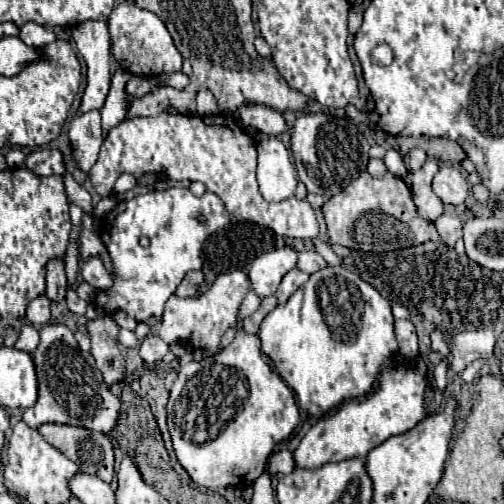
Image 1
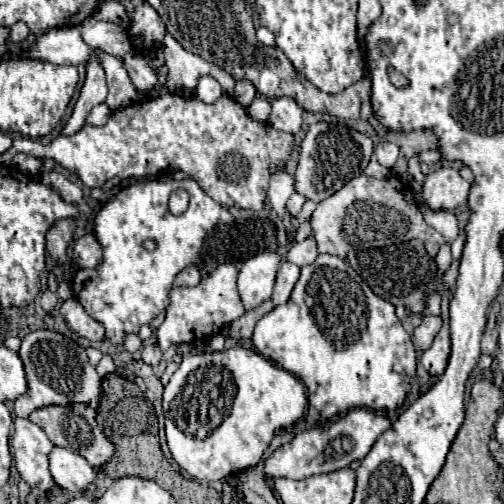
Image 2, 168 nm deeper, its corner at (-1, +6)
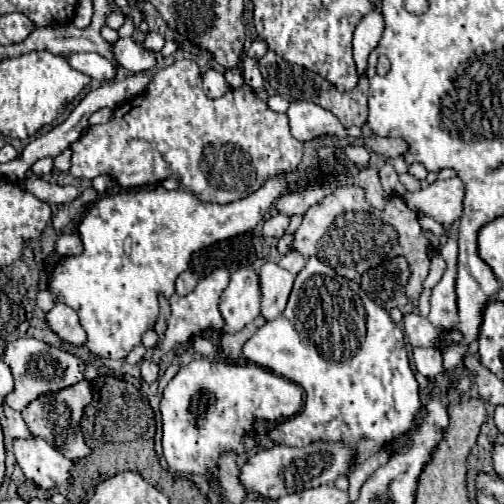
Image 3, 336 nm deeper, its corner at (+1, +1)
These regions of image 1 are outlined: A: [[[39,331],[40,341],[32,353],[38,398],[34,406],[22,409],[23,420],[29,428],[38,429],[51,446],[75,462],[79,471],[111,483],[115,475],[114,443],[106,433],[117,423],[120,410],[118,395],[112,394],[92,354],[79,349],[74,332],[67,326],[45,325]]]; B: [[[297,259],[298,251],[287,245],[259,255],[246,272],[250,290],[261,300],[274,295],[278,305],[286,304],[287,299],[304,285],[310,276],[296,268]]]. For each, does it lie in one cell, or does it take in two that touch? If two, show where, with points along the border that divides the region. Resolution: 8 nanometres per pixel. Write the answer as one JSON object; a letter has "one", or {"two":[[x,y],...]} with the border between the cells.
{"A":{"two":[[37,428],[43,422],[50,421],[79,425],[105,433]]},"B":{"two":[[295,267],[280,280],[274,294]]}}

